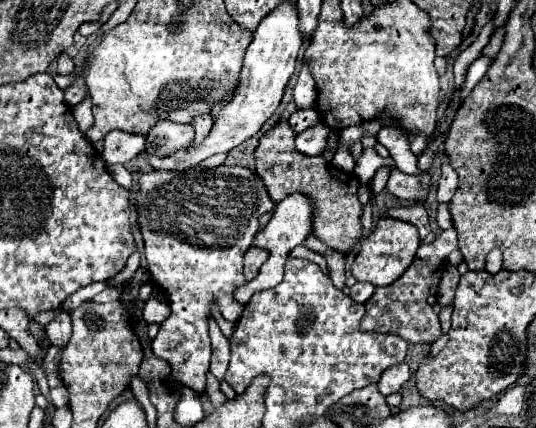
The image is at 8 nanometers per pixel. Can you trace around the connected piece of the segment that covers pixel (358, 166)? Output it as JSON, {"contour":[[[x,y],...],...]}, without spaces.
{"contour":[[[374,147],[364,148],[361,157],[355,164],[354,174],[359,178],[361,184],[367,184],[382,166],[396,168],[396,164],[391,157],[386,159],[380,157],[375,152]]]}

